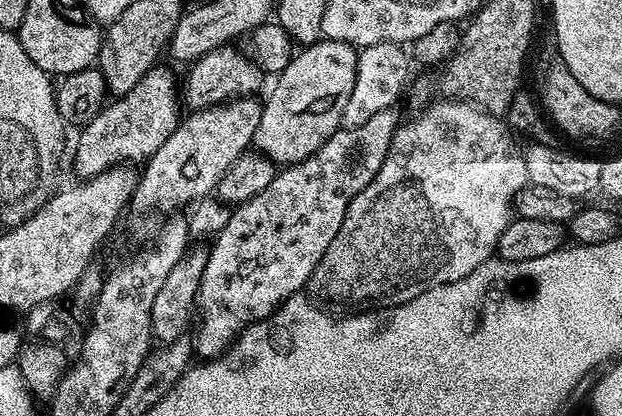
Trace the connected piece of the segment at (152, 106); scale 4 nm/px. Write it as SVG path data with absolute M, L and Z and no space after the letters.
M162 64L155 65L142 77L140 84L132 88L132 92L103 105L102 111L77 131L78 143L74 146L75 179L95 178L113 166L145 163L178 127L178 106L180 110L180 90L177 85L174 87L173 72L165 70Z

